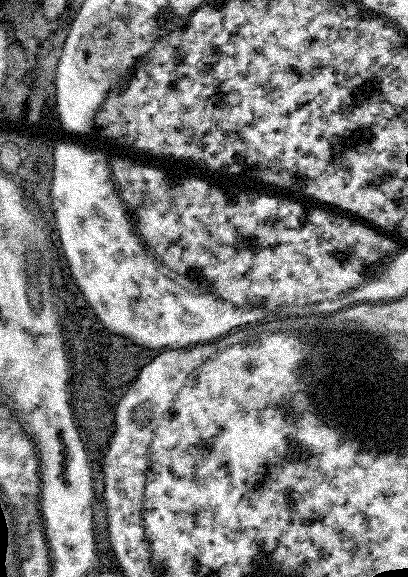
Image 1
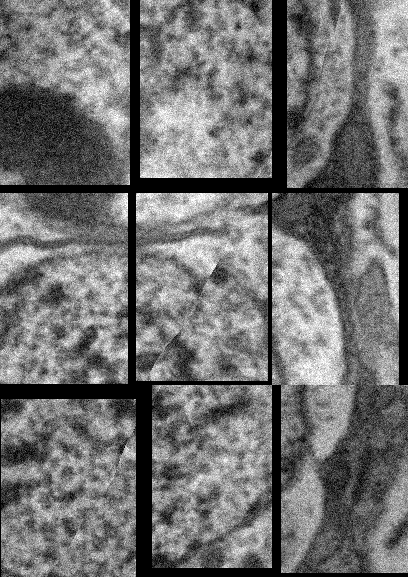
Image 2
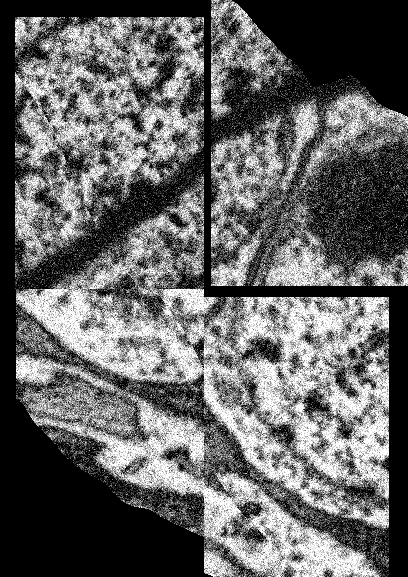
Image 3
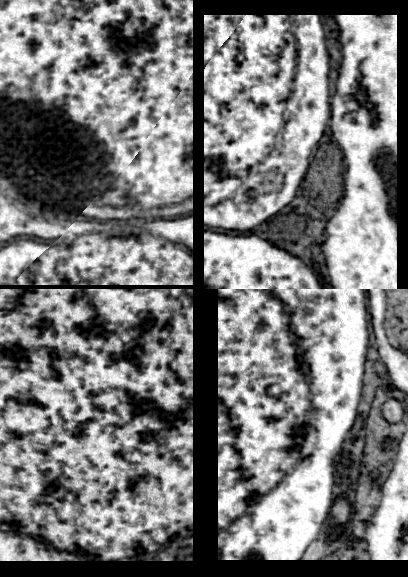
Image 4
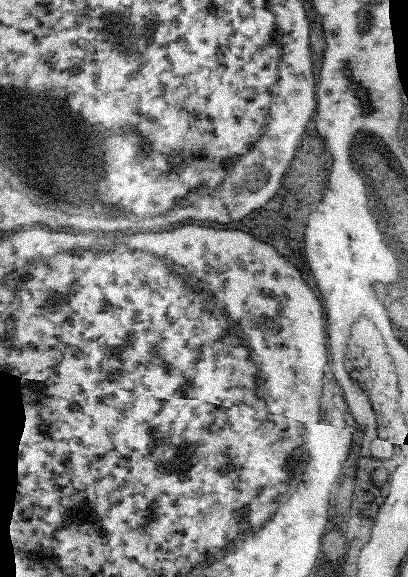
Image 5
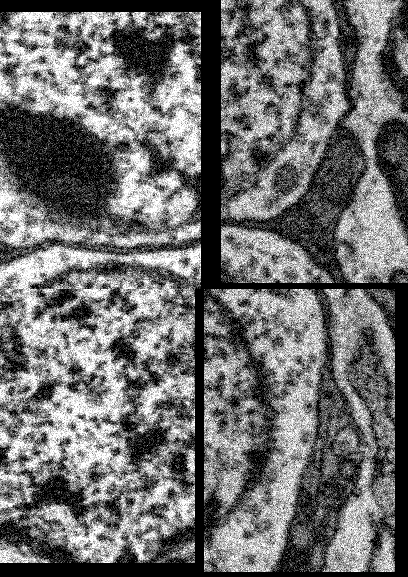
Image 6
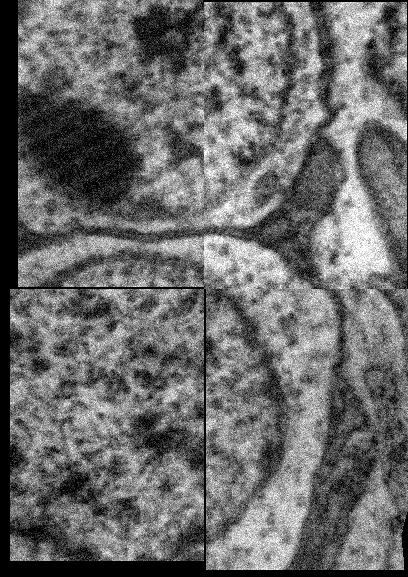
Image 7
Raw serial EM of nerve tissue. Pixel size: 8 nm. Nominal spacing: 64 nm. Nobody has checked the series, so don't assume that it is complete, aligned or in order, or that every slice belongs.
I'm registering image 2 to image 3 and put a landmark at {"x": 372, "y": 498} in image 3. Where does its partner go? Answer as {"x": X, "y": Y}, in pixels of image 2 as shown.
{"x": 302, "y": 12}

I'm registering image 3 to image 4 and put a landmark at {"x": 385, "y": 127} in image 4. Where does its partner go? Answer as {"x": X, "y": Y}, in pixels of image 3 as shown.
{"x": 235, "y": 540}

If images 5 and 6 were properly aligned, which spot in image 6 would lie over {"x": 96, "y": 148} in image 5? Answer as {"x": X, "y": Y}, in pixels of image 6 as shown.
{"x": 109, "y": 164}

